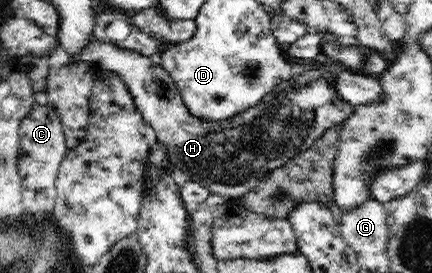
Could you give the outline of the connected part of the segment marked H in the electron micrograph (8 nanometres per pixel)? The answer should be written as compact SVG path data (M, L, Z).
M91 41L75 57L61 48L51 51L48 56L51 68L71 65L73 60L85 61L96 68L120 74L145 123L156 131L158 141L168 152L171 166L181 169L187 181L200 183L212 194L224 199L245 195L257 187L270 171L309 149L331 127L342 126L345 119L353 115L354 105L333 89L333 69L325 71L325 77L331 77L331 83L323 77L308 84L283 80L255 107L232 118L213 121L197 118L189 112L189 108L185 108L171 74L153 57L123 49L113 42L99 41Z

